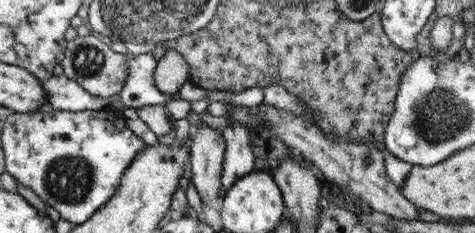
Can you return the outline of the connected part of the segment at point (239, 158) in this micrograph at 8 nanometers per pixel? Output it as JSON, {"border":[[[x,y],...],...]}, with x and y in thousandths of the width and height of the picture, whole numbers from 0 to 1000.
{"border":[[[482,519],[480,541],[472,541],[465,571],[474,584],[478,644],[474,648],[472,734],[467,747],[469,845],[497,777],[533,734],[535,639],[531,639],[531,597],[526,562],[505,524]]]}

